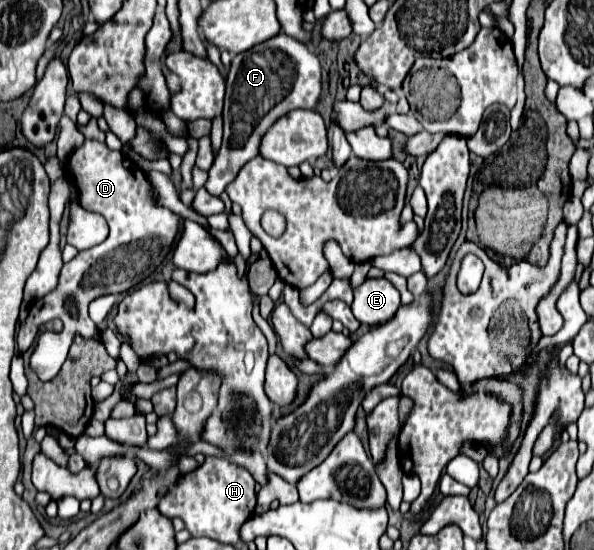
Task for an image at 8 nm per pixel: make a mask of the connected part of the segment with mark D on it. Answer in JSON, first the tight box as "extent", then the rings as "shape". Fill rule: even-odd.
{"extent":[17,140,181,374],"shape":[[[85,140],[81,148],[77,148],[69,160],[67,166],[69,176],[79,188],[81,194],[81,206],[89,212],[101,214],[109,224],[109,236],[103,244],[79,252],[71,262],[67,262],[61,270],[59,286],[49,292],[45,298],[35,300],[29,306],[29,318],[21,324],[17,332],[17,348],[19,354],[23,354],[39,334],[39,328],[59,318],[63,322],[63,356],[57,356],[55,374],[61,370],[63,362],[67,360],[69,348],[73,344],[73,338],[79,334],[83,338],[95,338],[99,334],[97,324],[89,318],[87,306],[91,300],[103,296],[103,294],[121,294],[129,288],[137,286],[141,282],[141,266],[159,266],[165,256],[169,254],[173,242],[177,240],[179,228],[181,228],[181,216],[173,214],[169,208],[159,206],[157,198],[151,190],[151,182],[147,174],[133,164],[123,152],[113,152],[101,142]],[[65,296],[75,296],[79,306],[79,318],[73,320],[65,310]]]}

